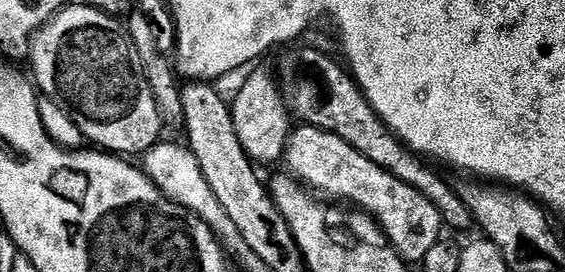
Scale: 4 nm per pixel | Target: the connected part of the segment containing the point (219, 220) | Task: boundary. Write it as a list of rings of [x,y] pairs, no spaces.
[[[172,140],[157,142],[149,150],[144,151],[142,169],[148,179],[164,193],[165,198],[176,202],[179,206],[185,206],[190,214],[194,214],[203,222],[208,223],[221,239],[233,237],[232,222],[225,216],[214,192],[210,192],[210,186],[206,184],[206,178],[202,176],[202,170],[198,168],[198,162],[194,160],[192,151],[188,149],[187,145],[177,144]]]

